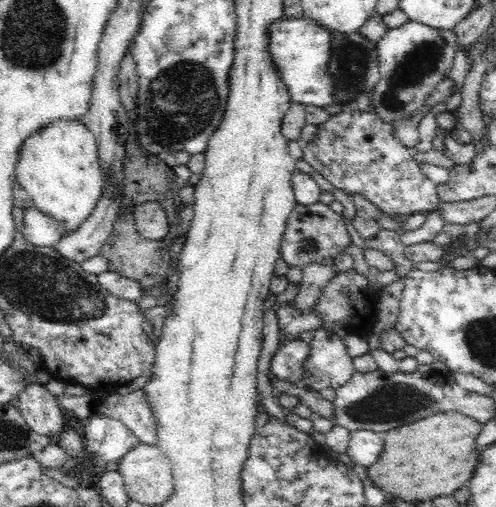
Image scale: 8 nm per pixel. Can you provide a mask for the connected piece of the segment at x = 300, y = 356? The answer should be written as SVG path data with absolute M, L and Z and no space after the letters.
M291 340L280 344L269 369L280 380L287 380L292 384L301 385L302 364L310 354L310 344L302 340Z

